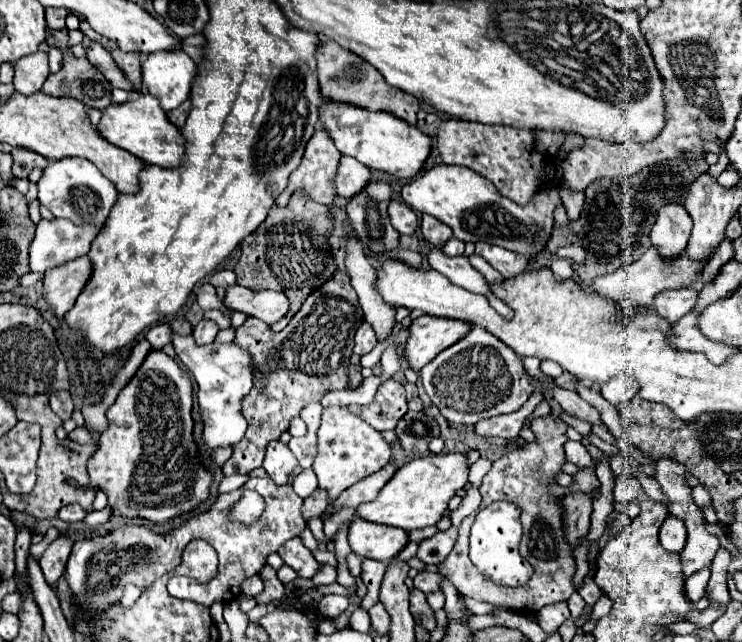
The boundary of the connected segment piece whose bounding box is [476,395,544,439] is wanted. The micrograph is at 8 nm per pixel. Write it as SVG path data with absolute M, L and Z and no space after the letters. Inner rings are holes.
M530 395L530 399L514 413L500 415L496 419L482 419L476 423L478 435L492 435L492 437L504 437L504 439L516 439L518 431L522 429L522 421L536 409L536 405L542 401L542 395Z

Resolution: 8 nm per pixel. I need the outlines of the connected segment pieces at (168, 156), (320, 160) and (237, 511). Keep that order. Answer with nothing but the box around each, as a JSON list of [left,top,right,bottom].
[[96,93,184,167],[276,127,342,207],[232,491,264,523]]

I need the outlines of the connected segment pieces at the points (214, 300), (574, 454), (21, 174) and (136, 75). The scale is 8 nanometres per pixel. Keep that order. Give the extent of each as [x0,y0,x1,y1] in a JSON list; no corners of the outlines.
[[196,283,230,317],[564,440,592,469],[12,149,48,179],[96,37,142,87]]

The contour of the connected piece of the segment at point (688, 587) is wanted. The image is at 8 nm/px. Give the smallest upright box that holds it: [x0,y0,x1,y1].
[684,569,710,603]

